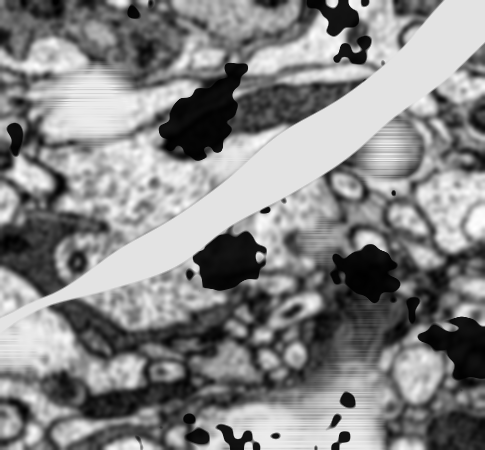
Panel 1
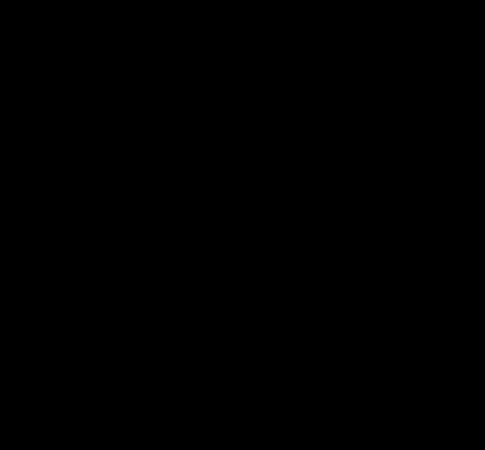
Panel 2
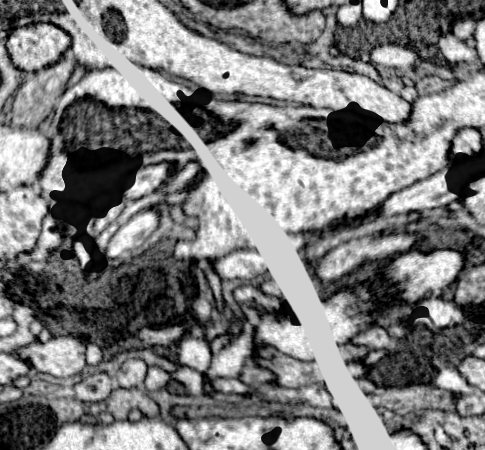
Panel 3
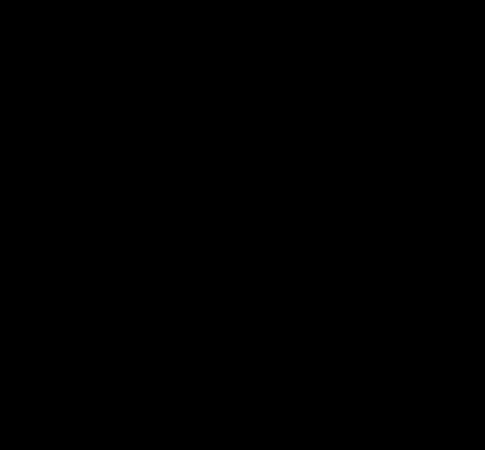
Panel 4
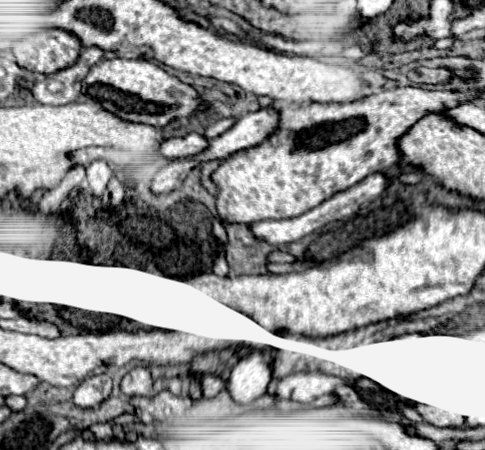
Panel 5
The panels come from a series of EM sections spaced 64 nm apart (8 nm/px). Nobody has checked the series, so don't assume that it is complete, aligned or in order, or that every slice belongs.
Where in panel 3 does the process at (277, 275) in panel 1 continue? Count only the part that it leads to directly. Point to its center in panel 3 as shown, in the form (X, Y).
(243, 265)

